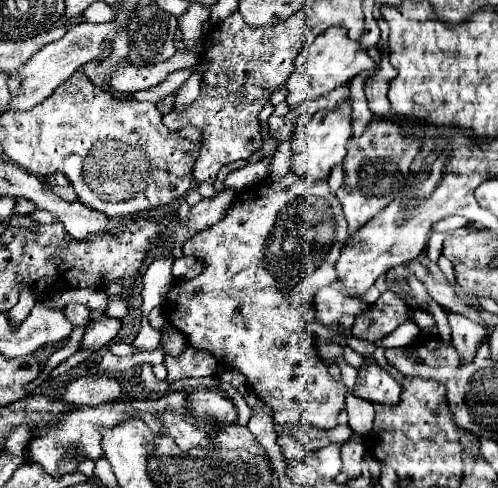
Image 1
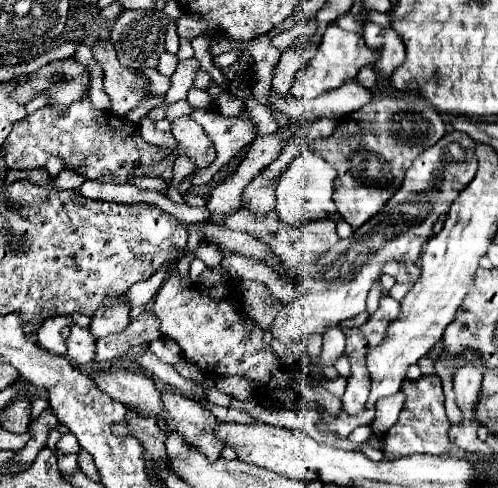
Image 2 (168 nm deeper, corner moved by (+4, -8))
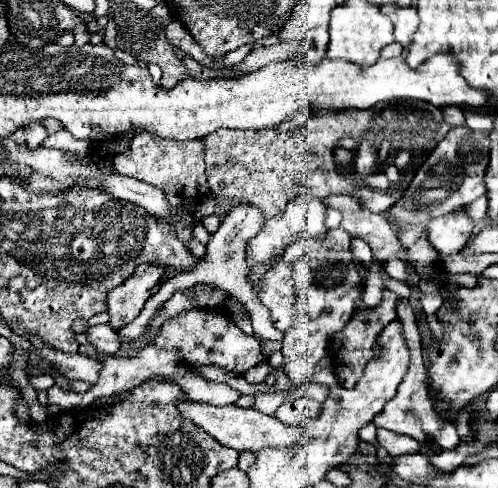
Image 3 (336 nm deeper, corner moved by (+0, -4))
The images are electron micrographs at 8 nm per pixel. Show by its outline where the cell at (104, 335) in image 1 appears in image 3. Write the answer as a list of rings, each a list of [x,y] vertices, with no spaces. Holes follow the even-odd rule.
[[[140,264],[140,268],[136,268],[126,284],[118,286],[108,294],[108,310],[112,316],[110,326],[114,330],[120,330],[140,314],[152,288],[160,284],[162,276],[164,268],[154,264]]]

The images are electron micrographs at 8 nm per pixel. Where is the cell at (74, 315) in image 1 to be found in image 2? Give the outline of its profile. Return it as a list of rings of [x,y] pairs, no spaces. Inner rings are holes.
[[[70,324],[66,348],[68,348],[68,356],[76,364],[88,364],[94,358],[94,344],[96,344],[96,340],[92,338],[92,334],[88,330],[80,328],[78,324]]]

